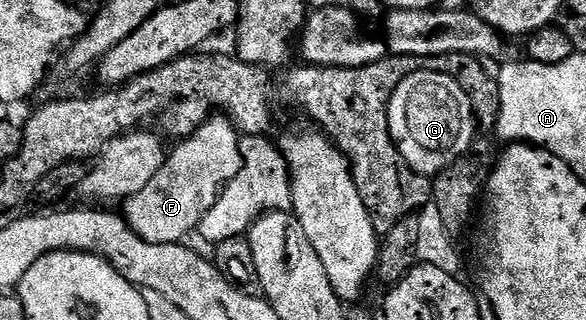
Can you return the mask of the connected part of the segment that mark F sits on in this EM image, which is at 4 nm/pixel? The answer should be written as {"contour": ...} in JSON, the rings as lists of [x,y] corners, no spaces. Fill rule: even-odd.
{"contour":[[[212,115],[192,136],[180,139],[176,143],[179,145],[170,149],[166,164],[157,170],[157,178],[122,205],[127,225],[143,240],[154,244],[186,241],[186,236],[198,229],[201,218],[213,210],[227,184],[243,169],[240,129],[234,119],[223,116]]]}

